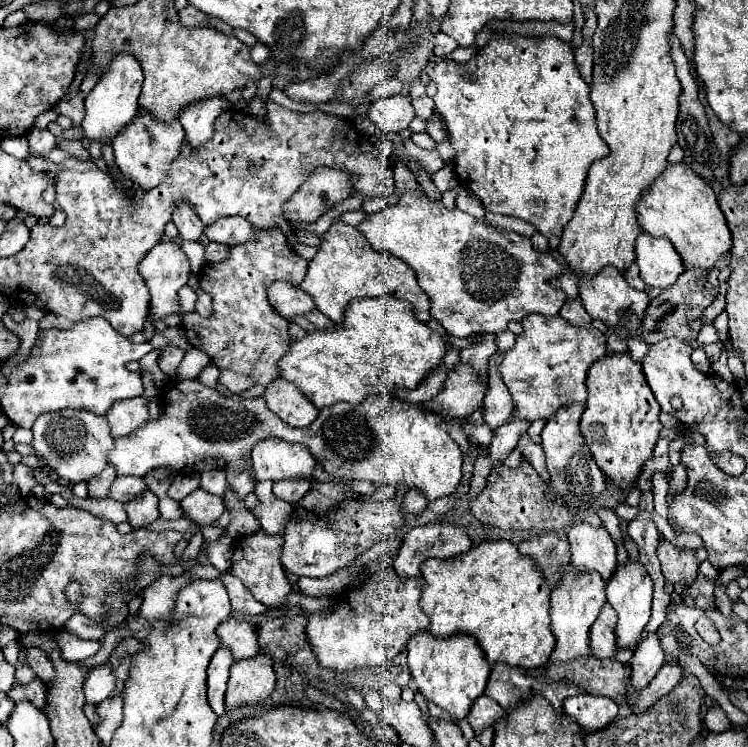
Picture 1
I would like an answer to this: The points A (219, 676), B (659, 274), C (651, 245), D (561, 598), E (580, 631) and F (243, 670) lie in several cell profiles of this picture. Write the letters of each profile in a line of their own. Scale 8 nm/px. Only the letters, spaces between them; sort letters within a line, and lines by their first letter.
A
B C
D E
F

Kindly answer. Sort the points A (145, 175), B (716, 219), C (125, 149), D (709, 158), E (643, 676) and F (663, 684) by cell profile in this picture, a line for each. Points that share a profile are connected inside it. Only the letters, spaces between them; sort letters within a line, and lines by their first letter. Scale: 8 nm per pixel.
A C
B
D
E
F

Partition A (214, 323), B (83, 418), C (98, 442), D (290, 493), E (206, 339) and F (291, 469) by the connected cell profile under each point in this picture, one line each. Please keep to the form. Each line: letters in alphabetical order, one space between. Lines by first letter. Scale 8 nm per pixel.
A E
B C
D
F

